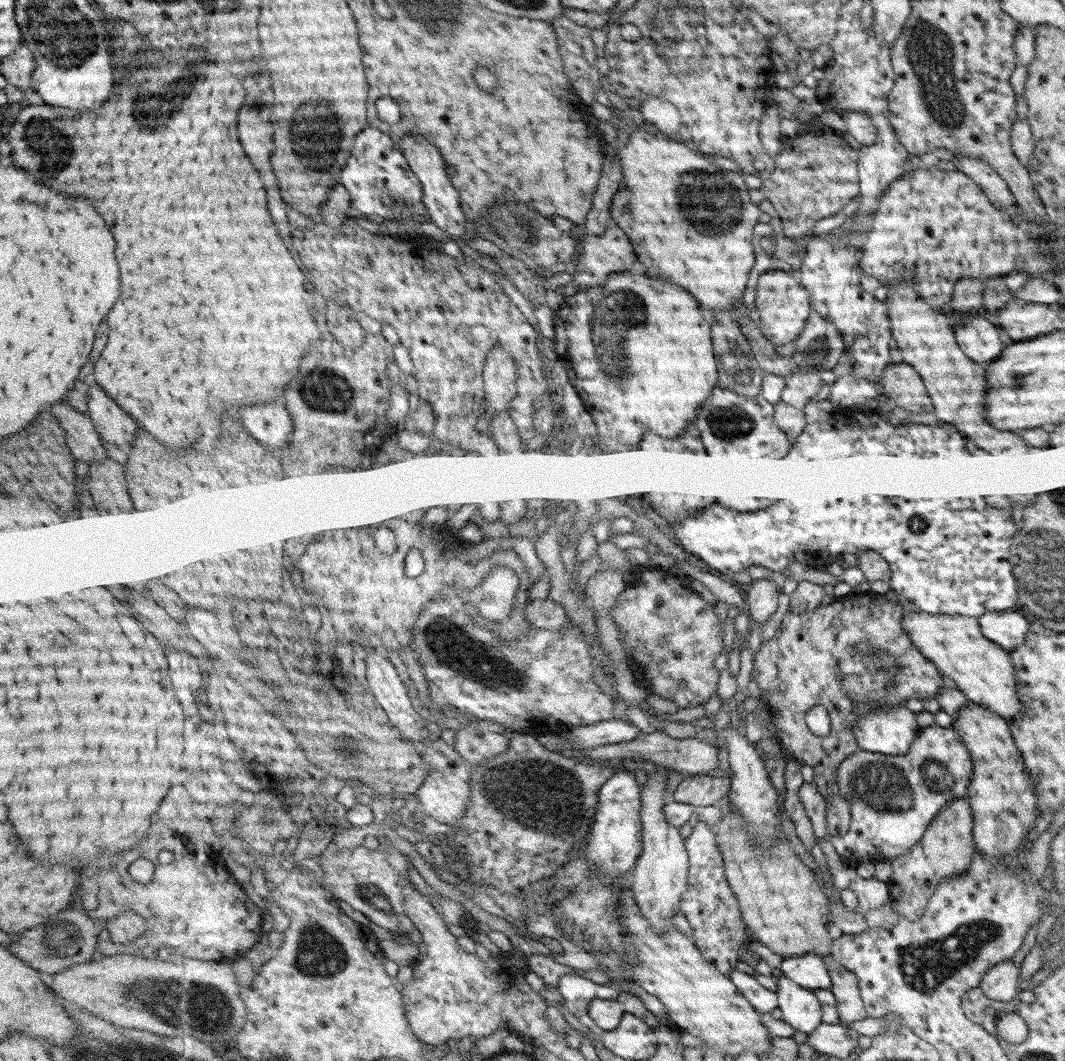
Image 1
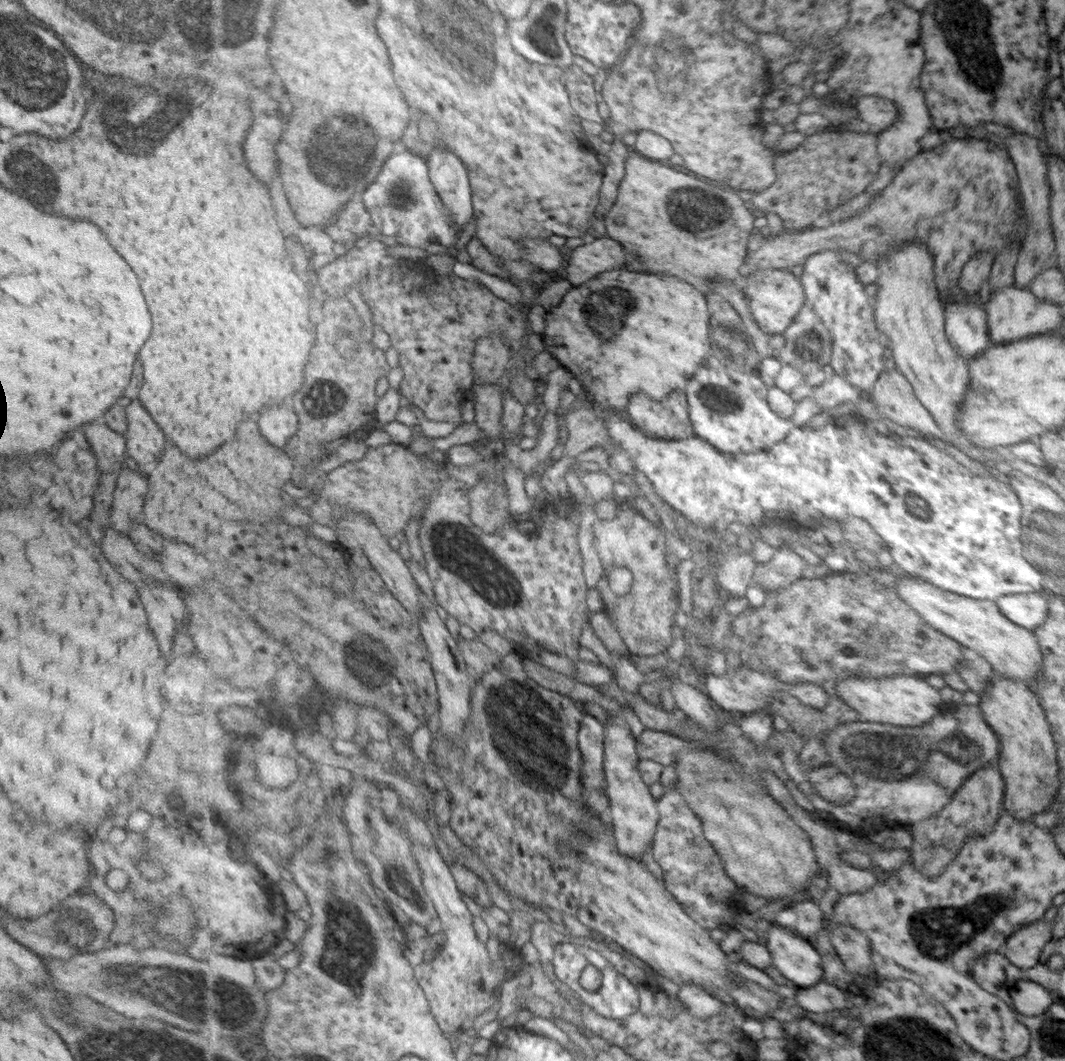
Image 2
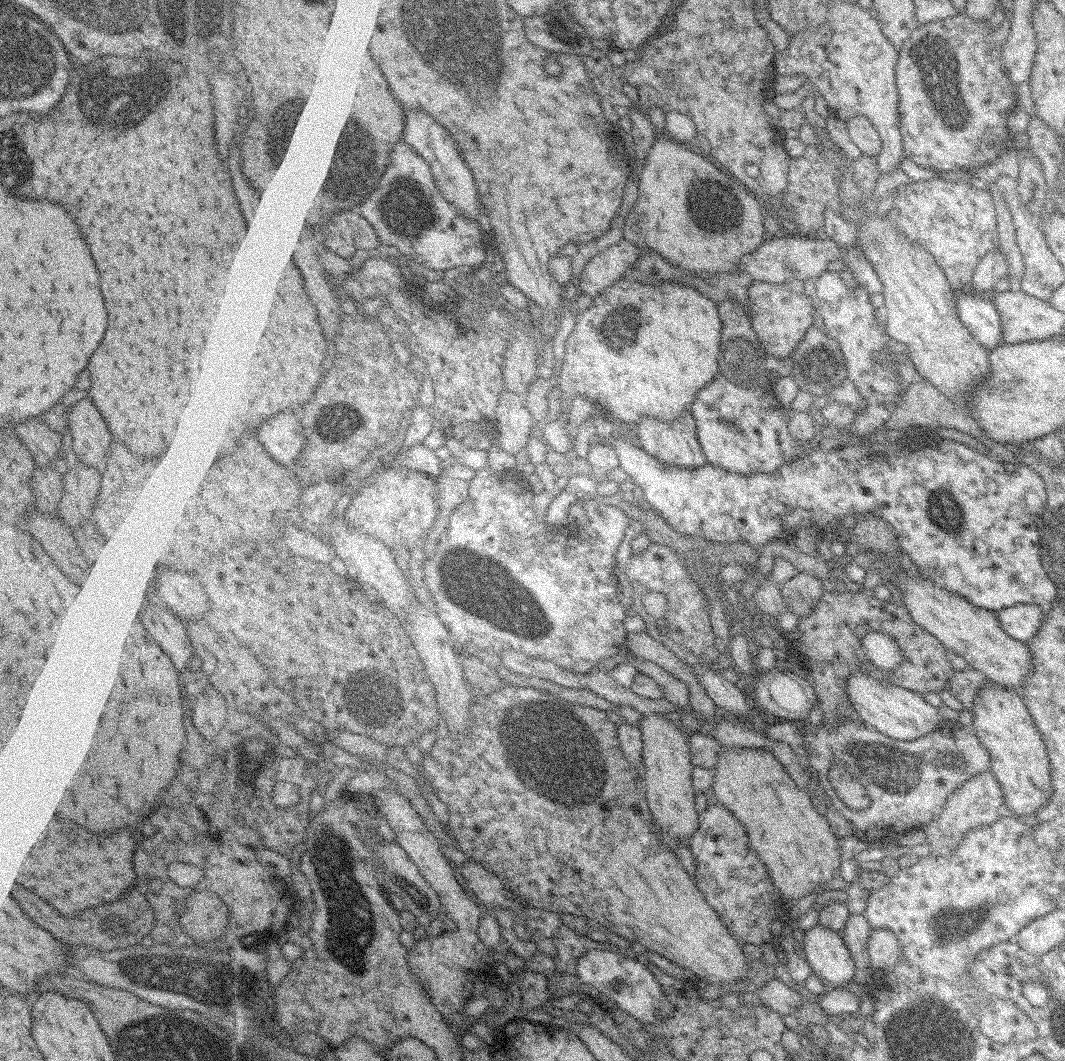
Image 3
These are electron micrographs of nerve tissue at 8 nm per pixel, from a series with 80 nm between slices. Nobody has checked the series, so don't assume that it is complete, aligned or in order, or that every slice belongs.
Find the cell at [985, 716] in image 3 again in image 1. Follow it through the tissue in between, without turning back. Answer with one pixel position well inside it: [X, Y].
[1005, 811]

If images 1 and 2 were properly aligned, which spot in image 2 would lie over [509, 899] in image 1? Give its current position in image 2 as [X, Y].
[511, 864]

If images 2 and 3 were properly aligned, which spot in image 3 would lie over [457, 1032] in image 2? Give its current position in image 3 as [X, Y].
[463, 1020]

